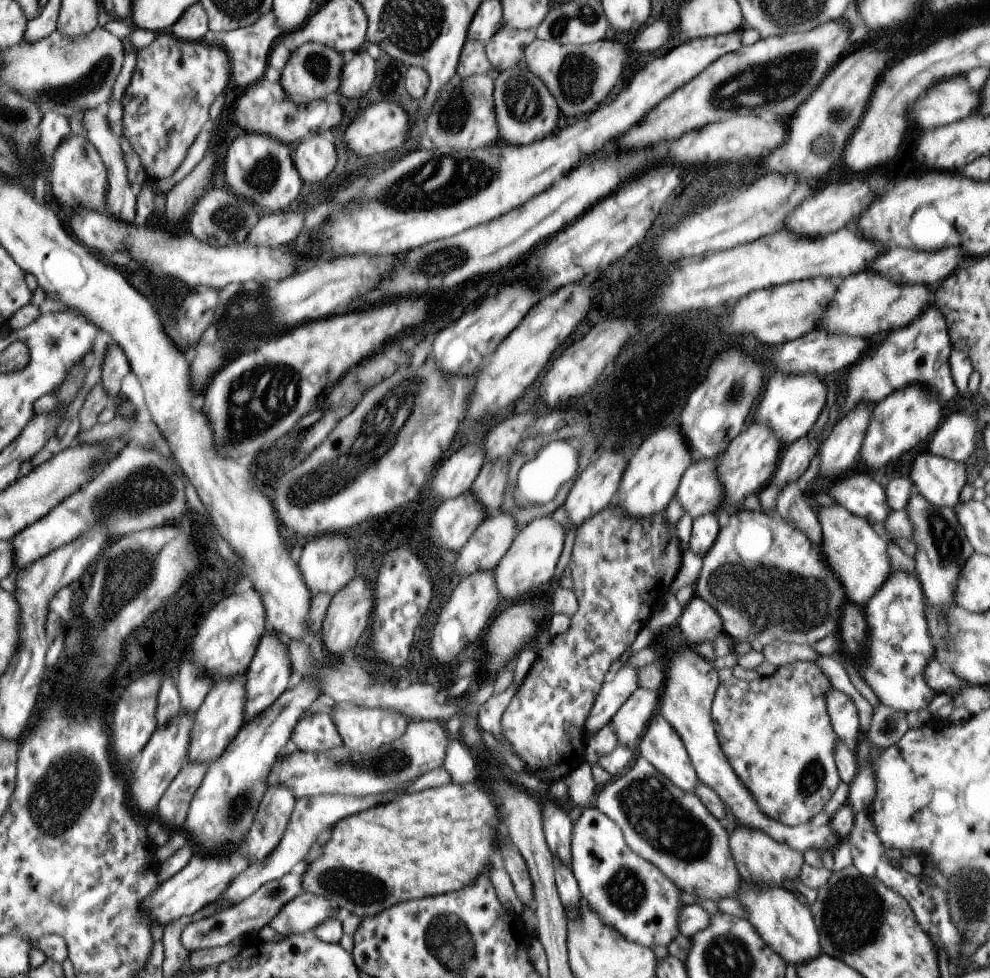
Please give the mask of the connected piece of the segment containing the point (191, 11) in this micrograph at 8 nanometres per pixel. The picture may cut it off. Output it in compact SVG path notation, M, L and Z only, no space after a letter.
M197 1L181 13L177 22L170 26L169 32L177 38L189 42L203 41L204 34L209 30L208 16L201 3Z

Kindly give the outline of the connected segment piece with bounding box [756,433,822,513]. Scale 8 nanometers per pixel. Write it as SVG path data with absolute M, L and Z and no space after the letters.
M820 433L816 440L809 440L806 435L783 447L776 469L766 485L756 494L763 512L775 512L779 492L787 483L795 483L795 480L803 474L819 446L818 440L821 435Z

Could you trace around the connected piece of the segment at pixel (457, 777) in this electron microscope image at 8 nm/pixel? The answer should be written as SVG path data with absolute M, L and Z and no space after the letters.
M459 738L447 741L442 764L453 784L465 786L477 781L478 764L471 758L469 750Z

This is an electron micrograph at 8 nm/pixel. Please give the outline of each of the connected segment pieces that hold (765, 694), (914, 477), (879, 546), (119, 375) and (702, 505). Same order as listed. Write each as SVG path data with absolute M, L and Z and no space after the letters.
M793 661L777 667L770 675L749 681L731 675L724 683L719 682L714 692L711 720L731 770L765 816L790 827L809 822L840 782L833 758L834 744L839 738L831 728L824 701L824 692L830 688L829 679L813 661Z
M928 450L915 457L908 473L915 492L935 506L950 509L959 502L965 478L964 463L931 454Z
M837 504L821 505L815 514L823 538L819 548L824 562L839 579L846 600L864 606L891 572L886 555L887 539L879 537L863 517L851 514Z
M108 344L105 350L100 368L100 382L105 389L106 398L118 396L119 384L121 384L123 376L130 371L130 366L123 350L117 344Z
M719 454L691 462L679 479L674 496L677 496L681 508L692 520L705 513L714 514L724 500L724 488L716 473L718 456Z

